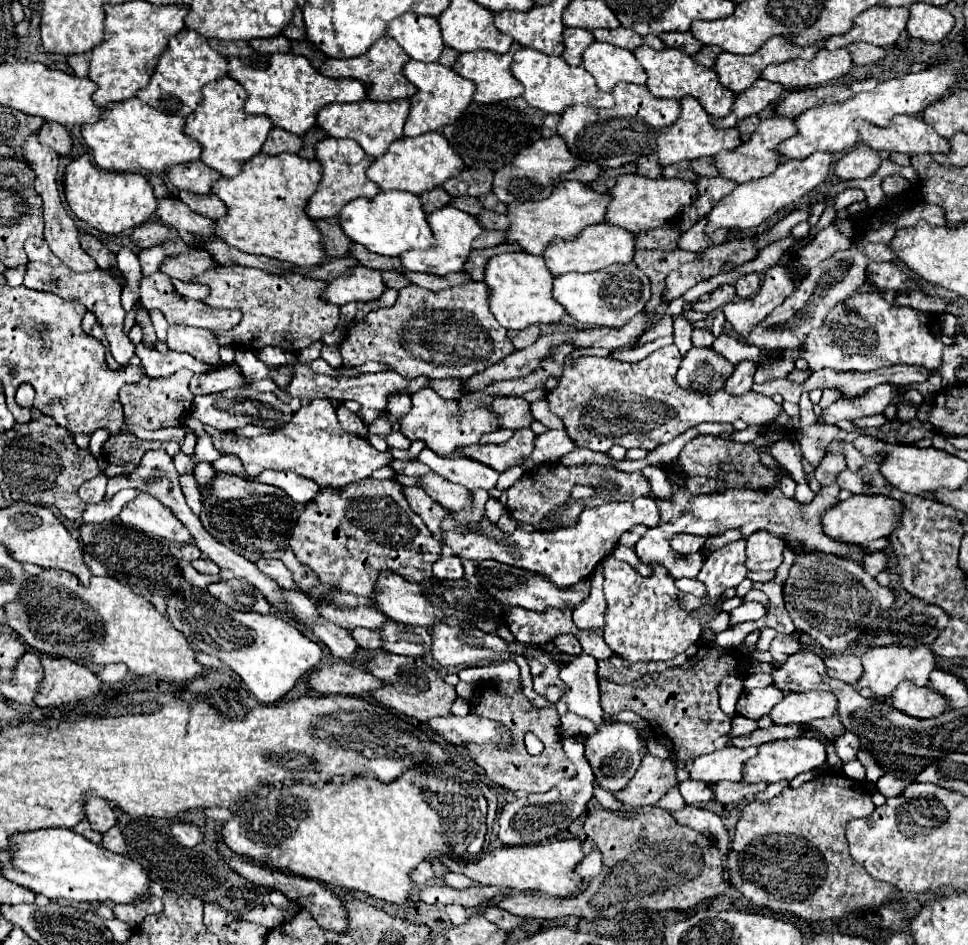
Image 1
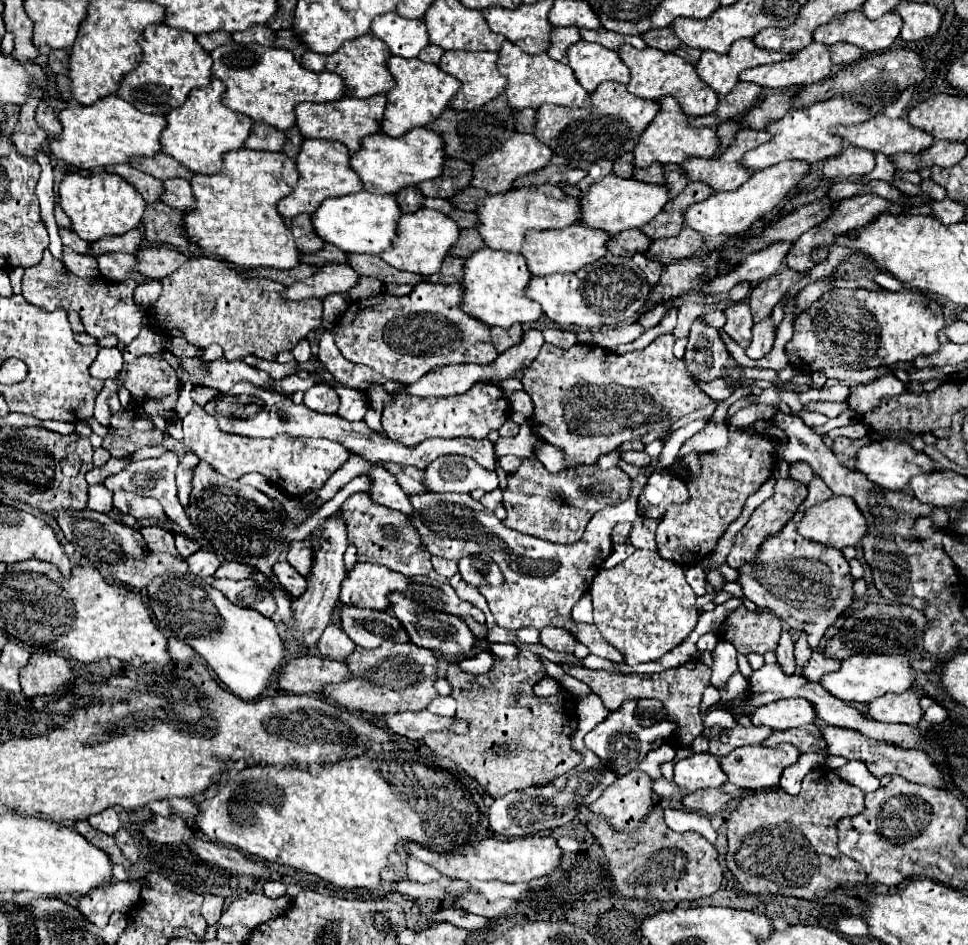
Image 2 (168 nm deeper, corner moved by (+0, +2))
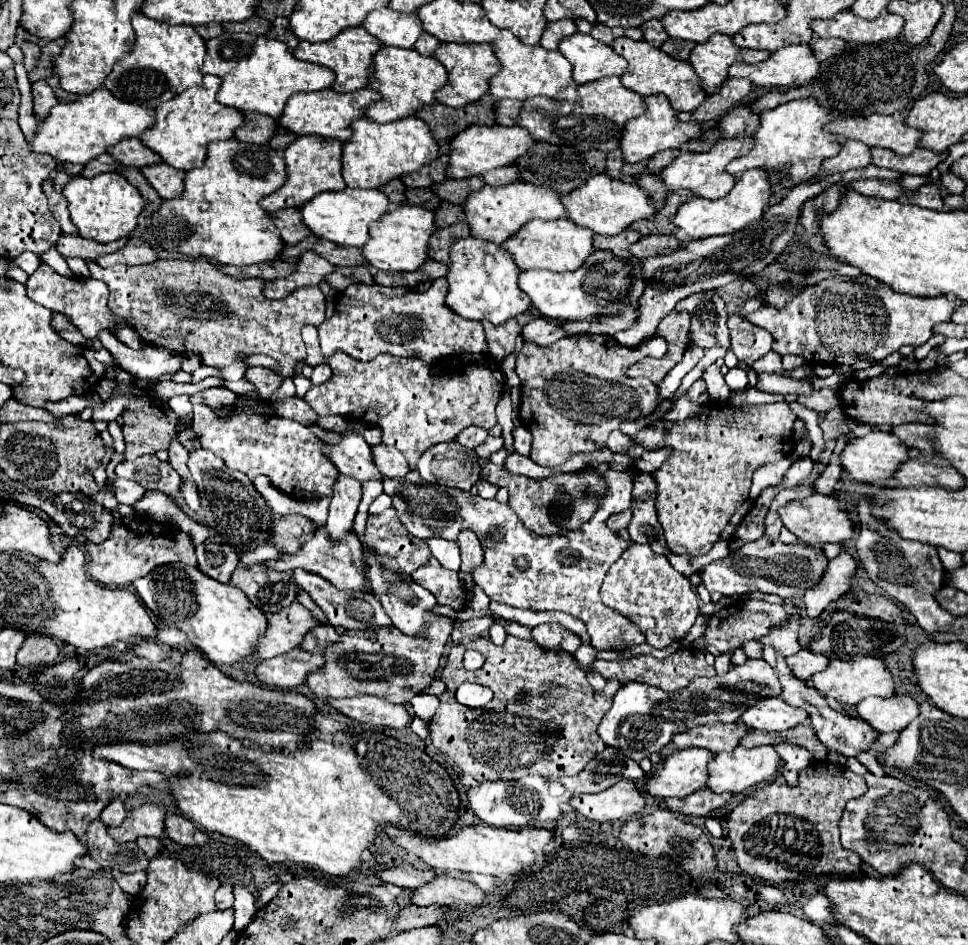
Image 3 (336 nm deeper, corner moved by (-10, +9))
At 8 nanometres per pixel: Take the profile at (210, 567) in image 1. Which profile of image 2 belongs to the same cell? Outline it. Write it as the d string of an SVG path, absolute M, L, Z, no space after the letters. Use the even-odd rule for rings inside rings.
M199 550L195 554L191 554L187 558L187 564L189 564L189 570L195 574L195 576L201 576L201 578L211 578L215 574L215 570L219 568L219 560L213 552L209 550Z

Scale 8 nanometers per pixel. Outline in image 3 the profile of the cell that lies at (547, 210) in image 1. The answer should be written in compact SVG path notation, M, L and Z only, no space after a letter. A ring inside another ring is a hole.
M511 183L503 187L491 187L485 185L475 193L469 193L463 205L465 221L471 227L471 237L493 241L501 245L505 239L513 235L513 231L519 231L527 221L531 219L559 219L565 217L563 205L559 201L559 195L549 187L537 187L531 183Z

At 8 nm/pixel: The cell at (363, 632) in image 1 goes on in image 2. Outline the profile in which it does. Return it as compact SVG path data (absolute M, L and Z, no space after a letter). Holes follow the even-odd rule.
M329 624L317 642L317 650L319 654L327 658L341 660L341 658L347 658L355 650L355 642L339 626Z

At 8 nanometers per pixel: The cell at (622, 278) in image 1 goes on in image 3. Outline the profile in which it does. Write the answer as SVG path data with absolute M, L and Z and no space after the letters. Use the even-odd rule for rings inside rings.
M595 251L577 271L571 273L553 273L543 269L521 271L517 283L543 317L555 319L559 323L613 317L625 307L635 307L639 295L643 293L643 279L639 279L639 259L629 255L629 251Z

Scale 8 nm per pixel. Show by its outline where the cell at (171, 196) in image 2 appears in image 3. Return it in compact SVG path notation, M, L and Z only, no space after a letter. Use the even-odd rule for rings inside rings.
M153 163L143 167L141 173L163 199L171 199L183 193L183 175L185 175L183 171L175 171L173 167L167 167L165 163Z

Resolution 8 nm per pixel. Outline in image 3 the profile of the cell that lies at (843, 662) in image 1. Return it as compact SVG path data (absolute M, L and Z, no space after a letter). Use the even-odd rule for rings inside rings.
M801 649L799 653L795 655L789 655L785 659L787 667L791 669L791 673L797 677L797 679L809 679L811 675L815 675L817 671L823 671L823 667L827 667L829 659L823 659L821 655L815 655L807 649Z

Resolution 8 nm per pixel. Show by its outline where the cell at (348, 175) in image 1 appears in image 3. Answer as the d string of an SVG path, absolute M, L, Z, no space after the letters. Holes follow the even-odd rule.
M297 137L285 151L285 173L287 181L283 187L279 187L275 193L267 195L259 205L265 211L279 211L287 207L299 207L313 195L319 195L323 191L341 191L347 185L341 177L341 147L337 139L323 139L323 137Z

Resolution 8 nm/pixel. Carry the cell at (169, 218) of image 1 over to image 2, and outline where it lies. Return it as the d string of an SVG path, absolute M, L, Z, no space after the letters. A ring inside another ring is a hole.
M125 164L125 166L107 166L107 170L109 172L117 172L119 176L127 178L127 182L131 182L141 192L141 196L145 198L147 204L161 202L161 196L165 194L165 186L163 186L163 182L159 178L143 174L143 172L135 170L129 164Z

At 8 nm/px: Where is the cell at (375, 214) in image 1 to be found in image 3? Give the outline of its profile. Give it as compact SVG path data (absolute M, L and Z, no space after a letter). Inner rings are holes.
M343 189L333 193L319 193L299 209L303 223L313 235L337 245L363 247L363 243L367 241L369 225L379 221L379 217L387 211L387 205L389 199L381 189Z

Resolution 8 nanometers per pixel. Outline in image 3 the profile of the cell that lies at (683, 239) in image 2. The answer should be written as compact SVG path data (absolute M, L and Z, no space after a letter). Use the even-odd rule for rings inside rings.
M647 235L629 247L631 255L635 255L637 259L655 257L655 255L675 251L675 249L679 249L679 239L675 235Z

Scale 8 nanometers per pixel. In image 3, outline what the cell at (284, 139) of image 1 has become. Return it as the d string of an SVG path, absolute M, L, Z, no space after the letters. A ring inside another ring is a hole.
M243 113L243 123L235 131L235 139L243 143L267 143L275 133L275 119L259 113Z

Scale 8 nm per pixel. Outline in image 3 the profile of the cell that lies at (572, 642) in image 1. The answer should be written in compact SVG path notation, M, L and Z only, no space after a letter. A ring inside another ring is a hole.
M537 625L531 631L533 641L543 649L563 649L567 653L575 653L581 645L581 637L573 631L567 631L561 625Z

